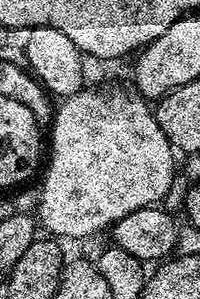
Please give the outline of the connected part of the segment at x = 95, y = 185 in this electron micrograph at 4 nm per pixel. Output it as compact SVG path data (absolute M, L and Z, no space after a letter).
M104 86L101 90L85 88L55 107L50 129L52 159L49 162L47 159L44 187L40 190L40 222L49 235L60 240L88 238L99 230L111 228L122 216L138 208L163 203L163 198L171 192L176 174L178 178L177 155L162 128L158 128L153 107L145 99L129 94L116 86Z

